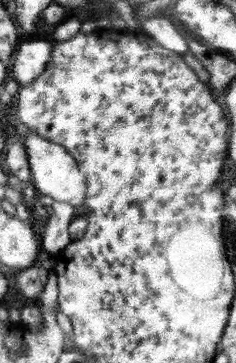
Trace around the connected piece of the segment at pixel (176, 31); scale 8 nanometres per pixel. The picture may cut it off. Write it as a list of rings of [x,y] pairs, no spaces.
[[[170,17],[170,20],[166,18],[149,18],[142,23],[143,32],[146,33],[150,38],[153,38],[160,46],[164,48],[173,50],[174,52],[184,55],[188,50],[187,42],[180,31],[180,27],[177,23]]]

